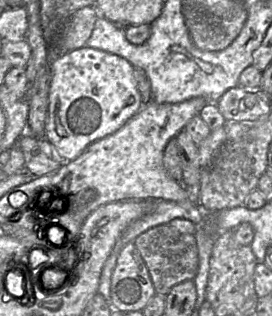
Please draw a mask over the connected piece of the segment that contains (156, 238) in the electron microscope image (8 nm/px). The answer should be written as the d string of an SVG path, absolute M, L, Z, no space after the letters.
M161 224L137 236L134 244L148 268L156 294L166 296L175 285L195 279L199 256L194 235L181 233L169 224Z

